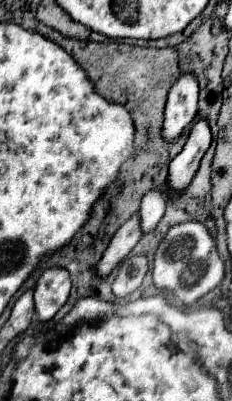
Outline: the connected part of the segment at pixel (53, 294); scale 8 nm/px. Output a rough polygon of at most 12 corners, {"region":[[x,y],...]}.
{"region":[[46,269],[34,289],[36,313],[48,321],[70,295],[70,275]]}

